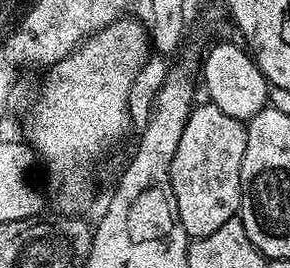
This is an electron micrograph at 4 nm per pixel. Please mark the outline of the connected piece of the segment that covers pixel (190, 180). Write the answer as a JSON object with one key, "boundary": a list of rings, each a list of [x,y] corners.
{"boundary":[[[211,103],[204,104],[194,104],[189,112],[187,127],[183,127],[179,147],[175,147],[175,159],[171,159],[175,207],[179,207],[179,223],[183,223],[183,231],[191,239],[211,235],[211,231],[219,231],[223,223],[238,216],[239,171],[243,167],[243,151],[247,151],[246,122],[223,115],[223,111]]]}

